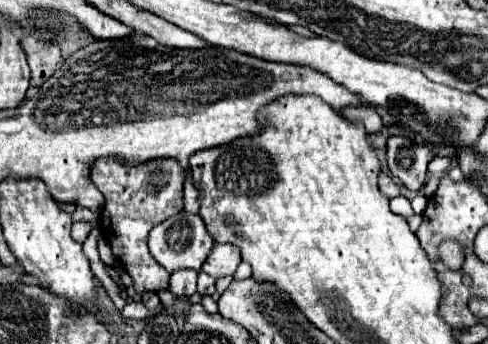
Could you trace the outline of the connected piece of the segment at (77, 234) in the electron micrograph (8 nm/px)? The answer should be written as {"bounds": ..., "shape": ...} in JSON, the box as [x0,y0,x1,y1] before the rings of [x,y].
{"bounds":[72,220,92,244],"shape":[[[86,220],[74,222],[74,224],[72,224],[72,238],[82,244],[82,242],[88,238],[90,230],[92,230],[92,224],[90,224],[90,222],[86,222]]]}

